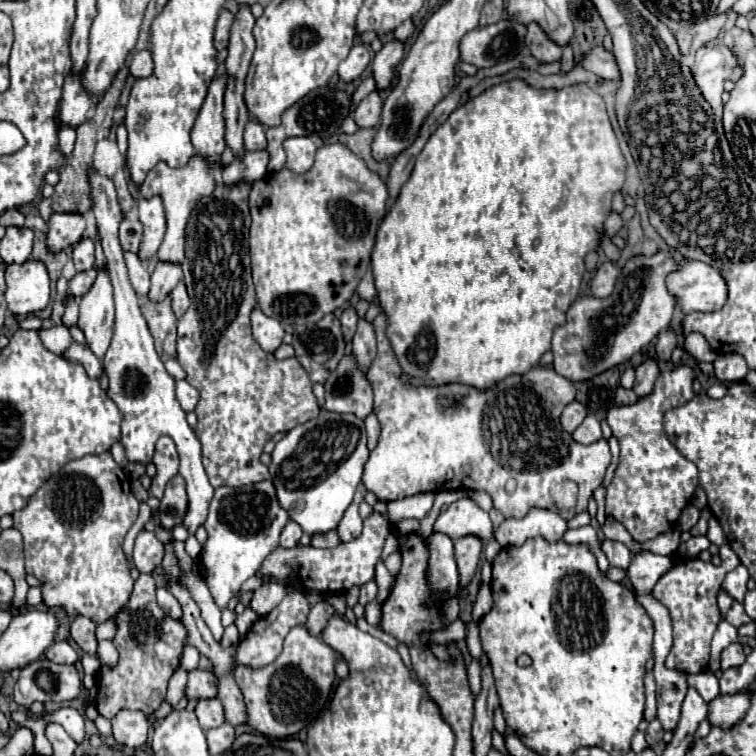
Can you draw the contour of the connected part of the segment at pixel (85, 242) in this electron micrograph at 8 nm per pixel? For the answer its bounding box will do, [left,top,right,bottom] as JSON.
[73,238,95,272]

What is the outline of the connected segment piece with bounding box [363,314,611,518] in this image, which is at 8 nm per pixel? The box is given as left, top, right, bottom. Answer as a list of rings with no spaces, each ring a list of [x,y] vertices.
[[[377,314],[377,318],[373,320],[373,328],[375,328],[375,336],[377,336],[377,356],[373,360],[373,364],[369,366],[367,370],[367,380],[375,392],[375,416],[379,418],[379,424],[381,424],[381,436],[379,436],[379,444],[377,448],[371,452],[369,456],[369,462],[365,464],[365,472],[363,472],[363,482],[367,486],[369,492],[377,494],[379,500],[383,502],[391,502],[391,500],[399,500],[399,498],[407,498],[407,496],[413,496],[413,494],[421,494],[421,492],[443,492],[443,490],[483,490],[487,492],[491,498],[493,498],[493,506],[505,516],[505,518],[521,518],[525,516],[525,512],[529,512],[529,508],[547,508],[547,510],[557,510],[551,496],[549,496],[549,490],[553,486],[557,486],[559,482],[563,482],[565,478],[571,478],[579,484],[579,500],[577,500],[577,508],[575,512],[567,514],[567,518],[571,518],[573,514],[579,514],[583,510],[587,510],[587,500],[593,496],[593,490],[597,490],[605,478],[605,472],[611,464],[611,452],[609,452],[609,444],[607,440],[599,440],[595,444],[589,444],[589,446],[583,446],[583,444],[577,444],[575,440],[565,440],[565,432],[559,424],[559,414],[563,412],[563,408],[573,402],[573,396],[575,396],[575,386],[573,382],[565,380],[563,376],[559,376],[553,366],[535,366],[533,370],[529,370],[527,374],[515,374],[515,376],[509,376],[505,380],[501,380],[499,384],[495,384],[493,388],[481,392],[473,386],[465,386],[465,384],[445,384],[445,386],[439,386],[439,388],[417,388],[417,386],[411,386],[411,384],[405,384],[399,380],[399,374],[401,374],[401,366],[397,364],[397,358],[393,356],[393,350],[391,350],[391,344],[385,336],[385,314]]]

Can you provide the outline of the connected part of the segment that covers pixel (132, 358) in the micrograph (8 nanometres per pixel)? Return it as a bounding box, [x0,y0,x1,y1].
[89,168,183,464]

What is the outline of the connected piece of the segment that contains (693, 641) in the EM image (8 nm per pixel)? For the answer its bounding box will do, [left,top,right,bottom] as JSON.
[653,544,740,674]

